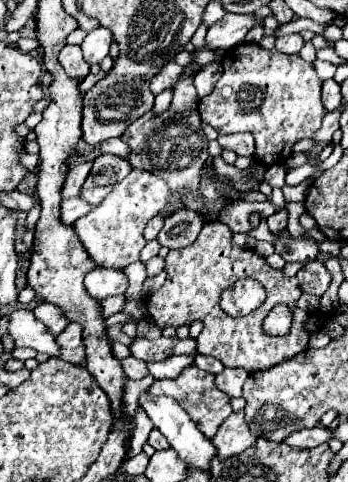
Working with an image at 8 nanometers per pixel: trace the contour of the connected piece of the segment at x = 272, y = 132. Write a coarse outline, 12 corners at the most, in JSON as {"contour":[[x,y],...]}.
{"contour":[[239,44],[199,100],[273,166],[327,114],[299,54]]}

